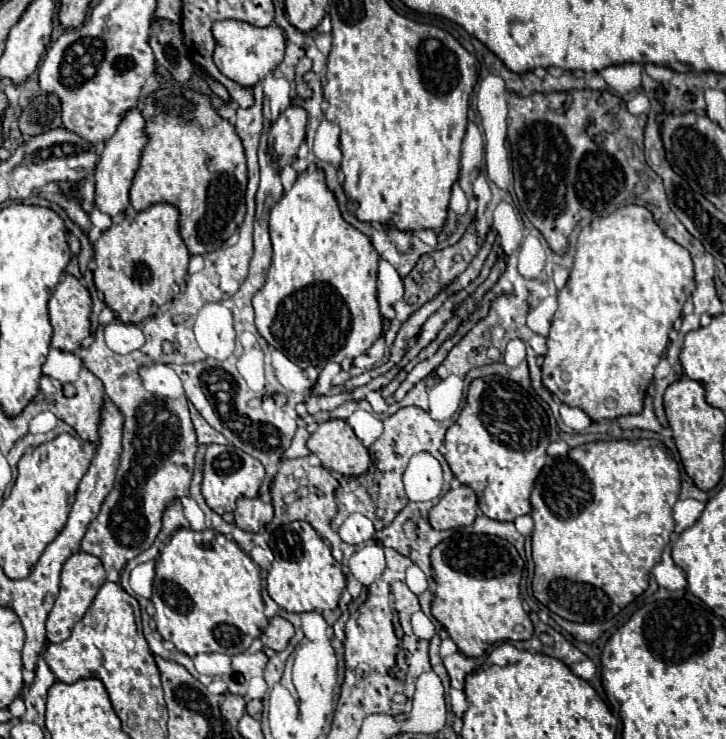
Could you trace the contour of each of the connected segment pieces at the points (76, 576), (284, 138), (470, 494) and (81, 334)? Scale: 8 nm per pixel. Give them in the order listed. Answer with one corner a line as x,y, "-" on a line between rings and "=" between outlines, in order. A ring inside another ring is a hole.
78,551
78,553
68,557
68,561
62,567
60,595
58,595
58,599
56,599
52,611
48,613
48,619
46,619
46,637
50,643
62,643
64,639
70,637
72,627
84,617
86,609
90,607
94,595
104,585
104,581
106,581
106,573
104,573
102,561
98,557
84,553
84,551
=
290,105
272,125
274,137
274,153
278,157
278,165
290,165
296,157
296,151
306,135
306,119
308,113
300,105
=
460,485
458,489
450,489
432,509
430,509
430,525
434,529
454,529
472,525
478,513
476,493
=
64,275
48,301
48,311
54,327
52,347
76,351
90,335
90,291
74,275

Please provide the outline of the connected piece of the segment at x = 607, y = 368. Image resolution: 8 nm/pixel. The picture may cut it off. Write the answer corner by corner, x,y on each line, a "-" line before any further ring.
626,205
626,207
616,209
614,213
610,213
604,219
592,221
578,235
574,267
570,271
570,279
568,279
566,287
562,291
558,291
558,309
554,313
550,335
548,335
548,353
544,355
544,363
542,363
542,383
562,403
566,403
570,407
584,409
592,417
592,421
602,421
602,419
610,419
610,417
616,419
620,415
640,413
642,411
642,403
644,403
644,395
646,395
646,387
650,385
650,381
654,377
654,369
660,363
660,359
664,355
664,349
668,345
668,333
672,331
674,321
682,316
683,305
686,303
686,299
690,297
690,293
694,291
694,287
696,287
696,281
694,281
694,265
692,265
690,253
682,245
678,245
674,239
668,239
664,235
664,231
656,225
652,213
646,207

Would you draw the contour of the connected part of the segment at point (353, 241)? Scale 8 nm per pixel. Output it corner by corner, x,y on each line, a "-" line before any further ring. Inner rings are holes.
322,169
300,173
292,189
272,207
270,239
274,247
272,265
264,287
252,297
260,335
302,369
308,365
324,367
326,361
340,363
342,359
354,359
366,353
382,335
382,315
376,299
380,255
362,231
344,221
334,193
326,187

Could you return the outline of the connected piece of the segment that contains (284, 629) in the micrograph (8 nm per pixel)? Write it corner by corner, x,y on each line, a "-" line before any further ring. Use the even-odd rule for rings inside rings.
272,617
268,629
262,633
262,643
264,647
270,647
274,651
282,651
286,649
288,641
294,637
294,625
290,621
286,621
284,617

